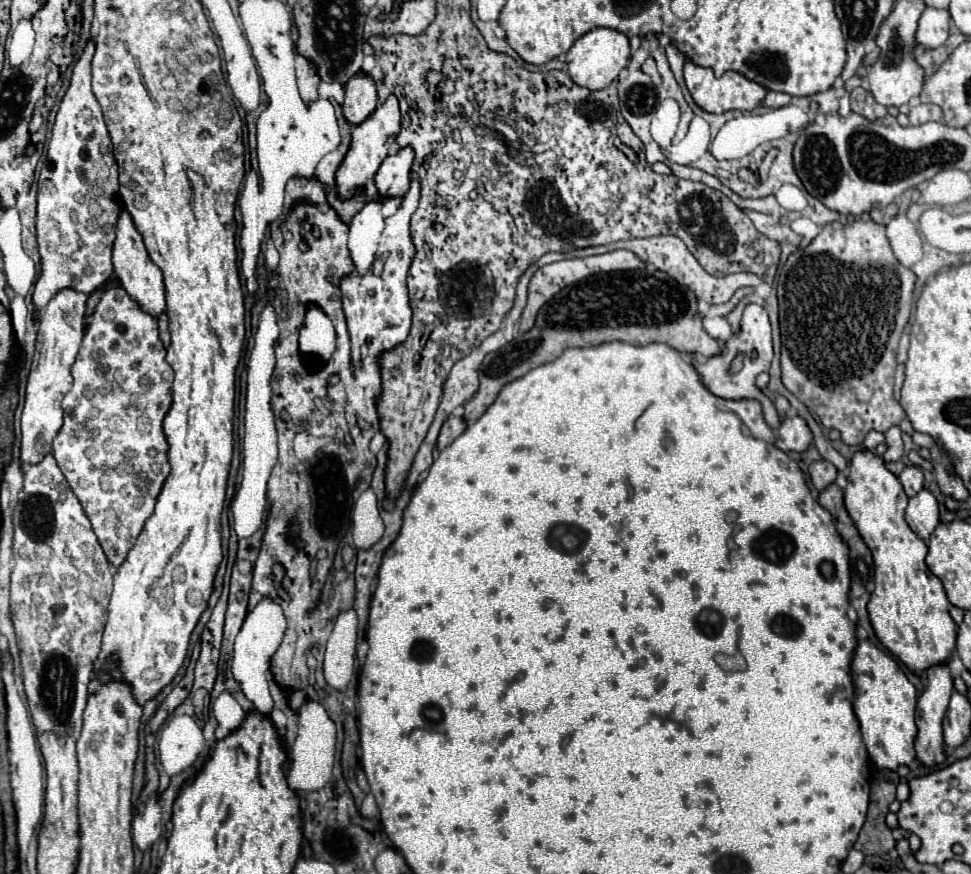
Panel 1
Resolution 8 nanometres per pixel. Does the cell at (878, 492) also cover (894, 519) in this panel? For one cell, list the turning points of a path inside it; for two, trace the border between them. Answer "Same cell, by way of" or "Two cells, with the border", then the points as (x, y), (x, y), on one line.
Same cell, by way of (884, 506)

